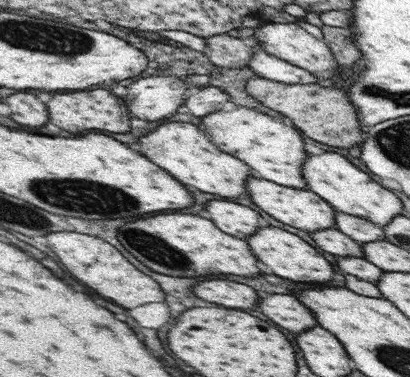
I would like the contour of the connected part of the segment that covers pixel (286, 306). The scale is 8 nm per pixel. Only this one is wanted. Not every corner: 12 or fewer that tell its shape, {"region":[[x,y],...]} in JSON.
{"region":[[291,295],[263,297],[257,307],[279,327],[303,333],[317,325]]}

